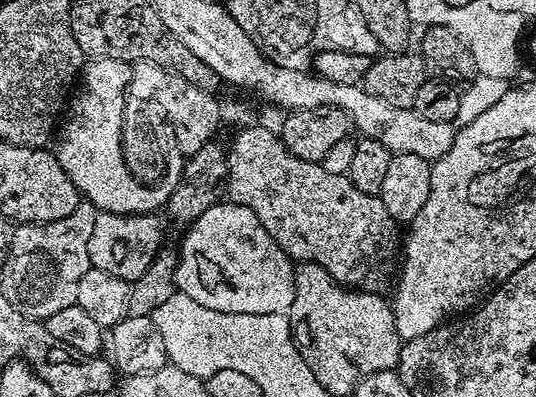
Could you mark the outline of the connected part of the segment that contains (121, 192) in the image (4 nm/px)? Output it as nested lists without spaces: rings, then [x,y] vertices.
[[[88,59],[84,63],[77,90],[79,105],[72,110],[68,120],[66,117],[62,121],[53,148],[57,162],[61,162],[61,170],[69,174],[80,197],[99,212],[112,212],[118,216],[142,216],[154,213],[159,208],[158,197],[139,189],[120,160],[118,141],[122,130],[119,124],[123,121],[127,100],[125,93],[131,84],[132,73],[132,65],[126,60]]]

